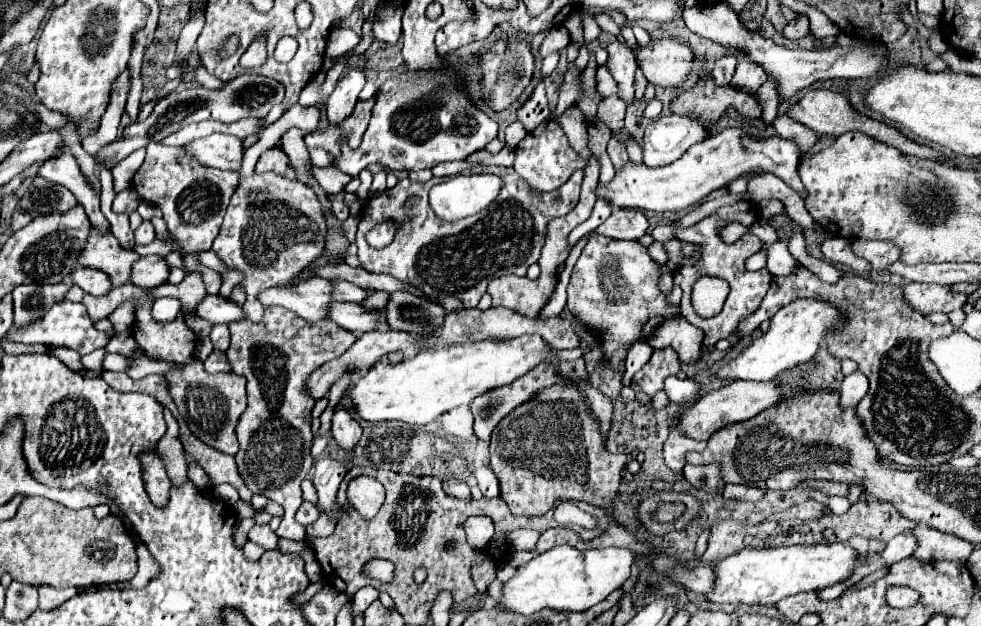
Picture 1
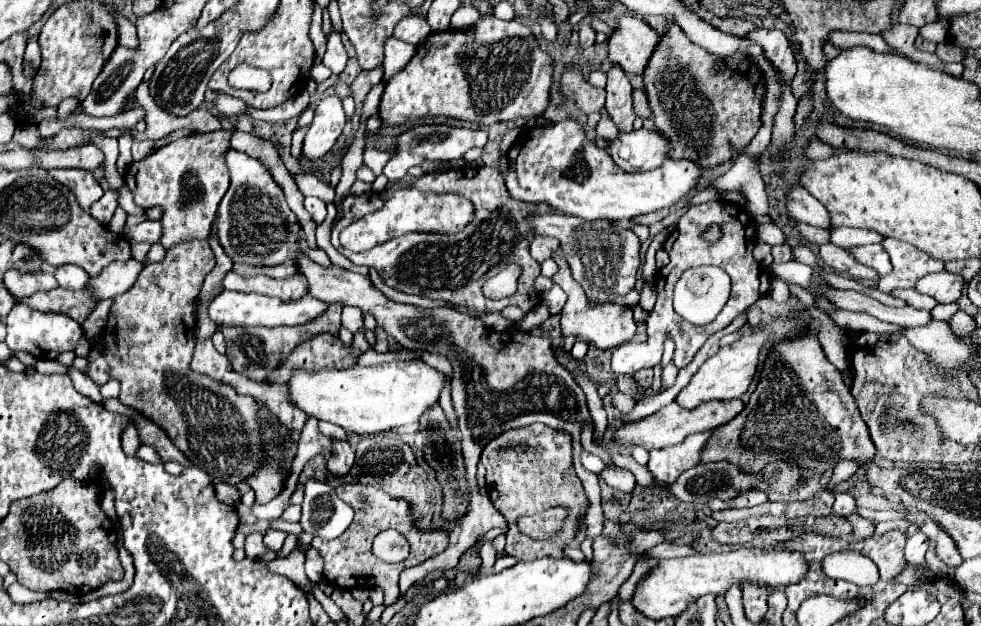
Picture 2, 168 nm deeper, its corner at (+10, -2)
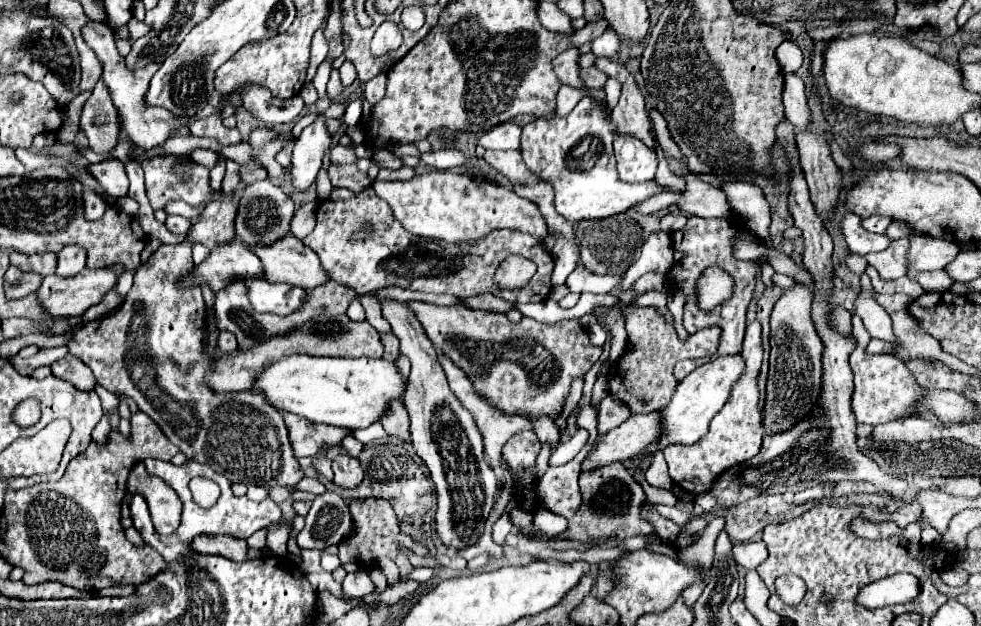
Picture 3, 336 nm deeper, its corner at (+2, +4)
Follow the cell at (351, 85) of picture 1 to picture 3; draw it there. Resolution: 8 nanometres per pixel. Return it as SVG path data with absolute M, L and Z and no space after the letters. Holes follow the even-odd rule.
M319 117L313 125L301 131L293 145L291 159L291 185L297 193L307 191L323 165L323 155L331 145L331 135L325 129L325 119Z

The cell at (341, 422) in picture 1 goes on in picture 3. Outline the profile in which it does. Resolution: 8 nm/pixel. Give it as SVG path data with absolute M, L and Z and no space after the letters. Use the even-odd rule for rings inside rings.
M339 453L333 461L333 473L335 473L335 483L345 489L353 489L361 485L363 481L363 469L357 459L353 459L347 453Z

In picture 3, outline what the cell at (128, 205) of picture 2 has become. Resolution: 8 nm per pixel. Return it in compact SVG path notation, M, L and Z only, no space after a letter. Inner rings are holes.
M99 79L89 101L83 107L79 127L89 137L89 147L95 153L107 153L117 145L119 123L115 115L113 101L109 97L109 89Z

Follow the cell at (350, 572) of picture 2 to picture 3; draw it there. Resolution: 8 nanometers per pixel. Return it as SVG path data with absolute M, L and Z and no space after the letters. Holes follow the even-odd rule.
M383 499L353 501L351 503L351 515L353 515L355 525L357 525L357 535L345 539L339 545L339 559L341 559L341 563L357 561L357 563L361 563L365 567L371 567L379 557L391 557L399 565L401 577L405 577L407 573L411 573L413 567L411 567L407 555L403 553L403 549L409 549L415 555L429 555L429 551L427 551L425 545L421 545L419 541L415 541L409 535L403 535L399 531L399 523L397 523L395 511L393 511L393 507L387 501L383 501Z

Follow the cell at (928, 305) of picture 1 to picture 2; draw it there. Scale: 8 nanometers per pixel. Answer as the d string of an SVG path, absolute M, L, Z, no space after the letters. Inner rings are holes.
M947 271L931 273L931 275L921 277L915 283L915 289L919 293L933 297L937 303L955 303L961 297L963 279L959 275L951 275Z

